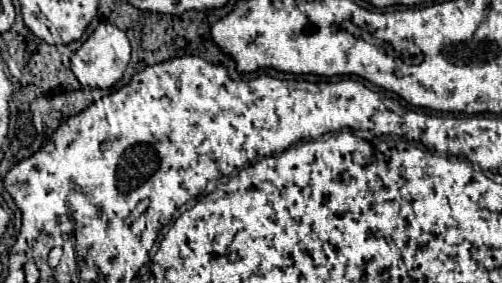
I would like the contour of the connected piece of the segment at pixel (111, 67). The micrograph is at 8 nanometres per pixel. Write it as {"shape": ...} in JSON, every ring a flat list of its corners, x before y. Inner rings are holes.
{"shape":[[99,24,97,30,83,42,71,60,71,70,83,86,91,88,111,88,121,80,127,64,131,60,131,44,123,30,113,24]]}

